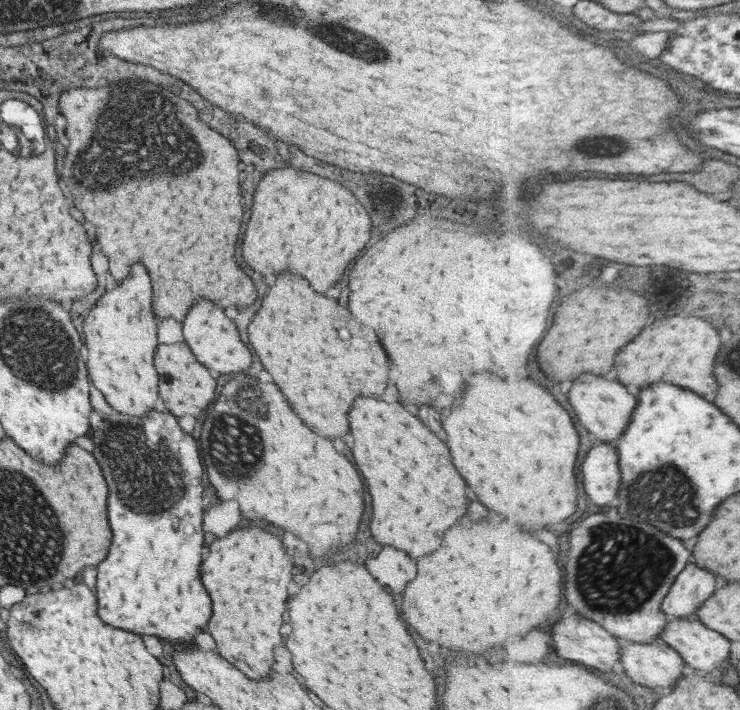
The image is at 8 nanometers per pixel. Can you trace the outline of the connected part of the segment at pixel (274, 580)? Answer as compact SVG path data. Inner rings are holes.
M240 528L232 534L228 534L222 540L216 540L210 546L210 560L204 560L202 564L202 584L206 586L210 598L212 598L212 618L208 624L208 632L216 640L216 648L230 664L238 666L248 678L262 680L272 672L274 664L274 648L282 642L280 626L282 616L286 612L286 600L288 600L288 584L292 582L292 560L286 558L282 542L272 536L270 532L264 532L262 528Z

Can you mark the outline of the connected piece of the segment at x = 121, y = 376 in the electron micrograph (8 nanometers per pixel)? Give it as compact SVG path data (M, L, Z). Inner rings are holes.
M142 264L132 266L128 278L114 290L108 290L102 300L90 310L84 320L84 344L88 348L89 380L100 390L108 404L128 416L146 416L156 406L159 396L159 374L154 370L152 356L156 350L156 318L152 314L152 282Z

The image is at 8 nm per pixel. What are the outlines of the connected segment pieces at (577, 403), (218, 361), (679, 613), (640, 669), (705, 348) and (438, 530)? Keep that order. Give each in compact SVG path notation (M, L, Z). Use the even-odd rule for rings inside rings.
M586 374L580 380L576 380L570 398L572 398L572 406L578 410L582 424L600 440L608 443L610 440L618 440L625 436L639 405L638 398L622 382L612 382L608 378L594 376L594 374Z
M200 300L190 308L190 312L184 320L184 340L190 346L190 350L194 350L194 356L198 358L198 362L202 362L215 375L242 372L252 366L250 350L238 338L238 330L234 326L234 322L228 320L224 316L224 312L220 308L216 308L212 302Z
M690 562L665 598L663 610L671 618L699 617L699 610L718 588L718 578L696 564Z
M619 637L624 667L634 684L642 684L648 692L654 688L674 690L686 672L685 658L666 642L638 644Z
M668 313L656 324L648 326L622 354L618 356L618 378L626 382L634 392L645 389L658 382L670 382L688 390L708 396L720 390L716 373L718 354L724 346L720 330L704 318L686 318L686 316L668 316Z
M358 398L350 410L350 430L354 436L354 462L368 484L368 492L372 496L374 504L374 516L372 516L372 536L380 544L394 546L396 550L408 552L410 558L422 558L426 550L434 550L442 538L442 530L446 526L454 526L462 514L466 514L468 508L468 496L466 496L466 482L458 474L458 470L452 464L448 446L436 438L416 416L412 416L404 406L398 402L382 402L376 398Z

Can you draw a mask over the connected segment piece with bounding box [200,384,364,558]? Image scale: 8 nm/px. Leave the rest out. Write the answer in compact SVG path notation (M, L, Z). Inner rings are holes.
M264 384L264 396L254 396L254 402L260 408L264 408L262 416L272 416L276 412L282 418L250 418L250 402L252 398L248 398L246 402L240 396L220 396L204 422L200 450L208 478L218 498L222 502L236 500L244 520L250 522L266 520L278 526L280 530L290 530L296 538L308 542L310 554L314 558L330 558L330 554L346 548L352 540L356 540L358 524L364 512L364 496L362 496L364 484L358 476L358 470L344 456L336 452L330 440L314 434L292 412L292 408L286 404L284 396L276 390L276 386Z

